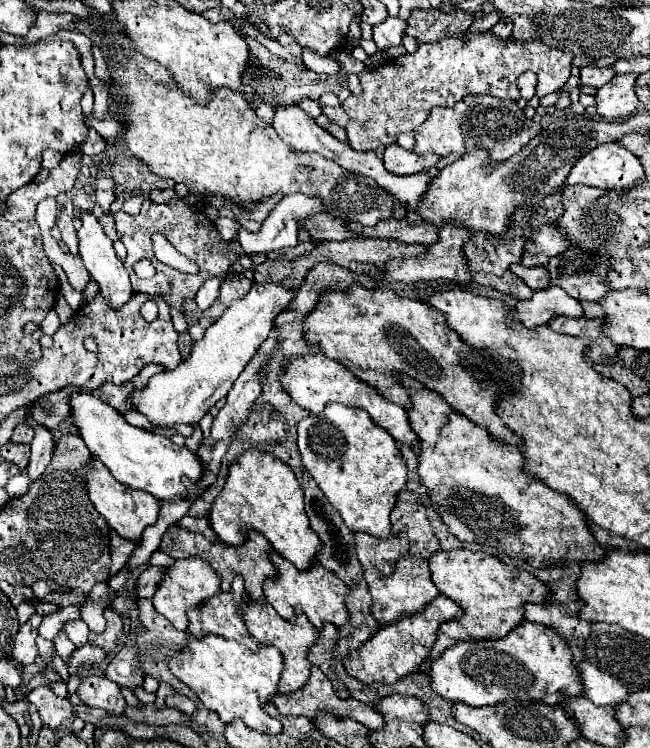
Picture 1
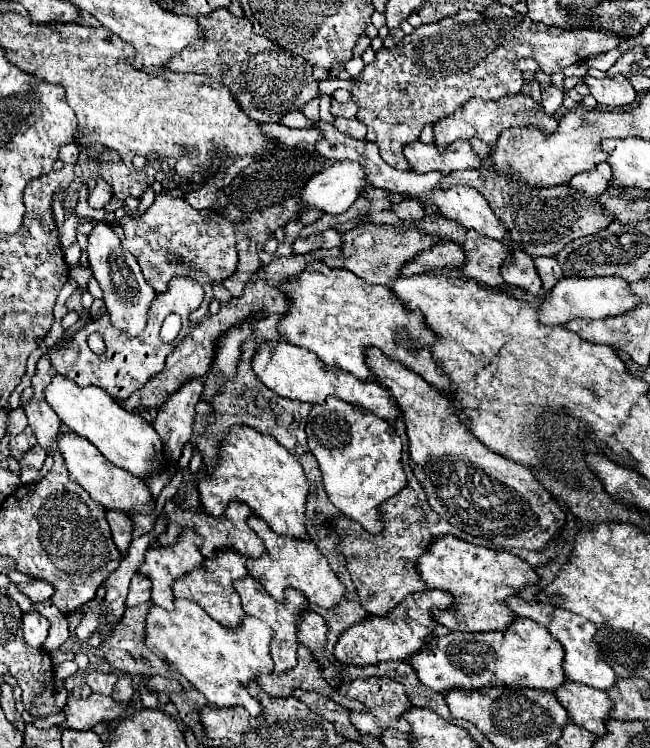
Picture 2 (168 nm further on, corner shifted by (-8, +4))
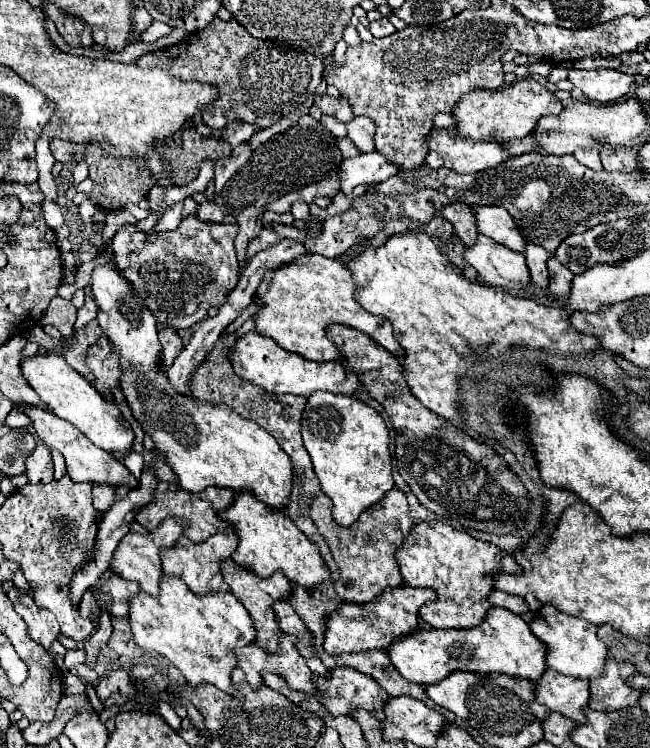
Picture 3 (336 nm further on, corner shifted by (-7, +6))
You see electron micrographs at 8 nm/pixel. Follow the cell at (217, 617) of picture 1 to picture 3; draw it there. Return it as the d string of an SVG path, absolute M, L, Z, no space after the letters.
M233 530L217 532L203 544L193 544L187 538L179 538L175 548L161 552L163 554L163 574L179 576L185 584L189 584L191 592L195 592L197 596L209 594L209 592L229 592L229 586L225 584L221 576L221 564L231 558L231 554L237 550L237 544L239 544L239 538Z

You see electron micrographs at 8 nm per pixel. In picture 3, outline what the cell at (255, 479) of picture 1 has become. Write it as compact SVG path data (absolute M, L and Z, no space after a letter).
M115 260L97 264L91 274L93 296L99 306L99 326L121 356L121 388L135 420L153 438L155 448L165 454L167 464L179 478L179 486L199 494L209 486L251 492L273 510L285 510L293 486L293 464L277 440L257 422L239 416L229 406L213 406L181 396L169 384L165 372L157 370L161 344L157 340L157 320L137 296L131 282L117 272Z

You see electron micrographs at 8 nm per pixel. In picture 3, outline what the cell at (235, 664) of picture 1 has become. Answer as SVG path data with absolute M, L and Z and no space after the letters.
M163 576L161 578L161 592L157 598L149 596L147 592L139 592L129 600L129 620L133 628L135 644L143 650L153 650L167 660L171 660L181 674L187 678L191 686L201 684L213 684L219 690L227 694L235 694L237 698L243 698L231 684L231 672L237 668L233 648L243 648L245 644L255 642L255 628L251 624L249 612L243 608L243 604L231 594L231 592L211 592L207 596L195 596L187 584L181 578L175 576Z

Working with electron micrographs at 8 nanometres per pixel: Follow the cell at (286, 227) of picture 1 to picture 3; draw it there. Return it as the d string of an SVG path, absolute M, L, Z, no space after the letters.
M379 152L359 154L355 158L345 158L339 166L339 182L341 194L351 194L359 184L379 184L385 182L389 176L397 174L399 168L389 164Z

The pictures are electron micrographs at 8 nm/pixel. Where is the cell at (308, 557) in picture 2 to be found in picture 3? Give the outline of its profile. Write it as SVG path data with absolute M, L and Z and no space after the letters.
M239 492L233 508L223 512L221 516L235 526L235 532L239 536L239 548L233 554L233 560L239 566L249 568L249 572L255 572L259 578L271 578L279 570L291 582L307 590L313 590L317 584L329 580L331 572L323 564L319 550L303 532L299 532L299 528L295 528L295 524L285 512L271 510L267 504L259 502L249 492Z

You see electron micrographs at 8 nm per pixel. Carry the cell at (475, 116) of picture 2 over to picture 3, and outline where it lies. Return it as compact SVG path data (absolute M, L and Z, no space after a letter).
M521 78L511 86L503 86L497 90L475 90L459 100L451 110L455 118L455 130L469 140L503 140L509 142L511 138L523 138L535 128L537 120L547 114L559 114L563 104L541 86L533 78Z

